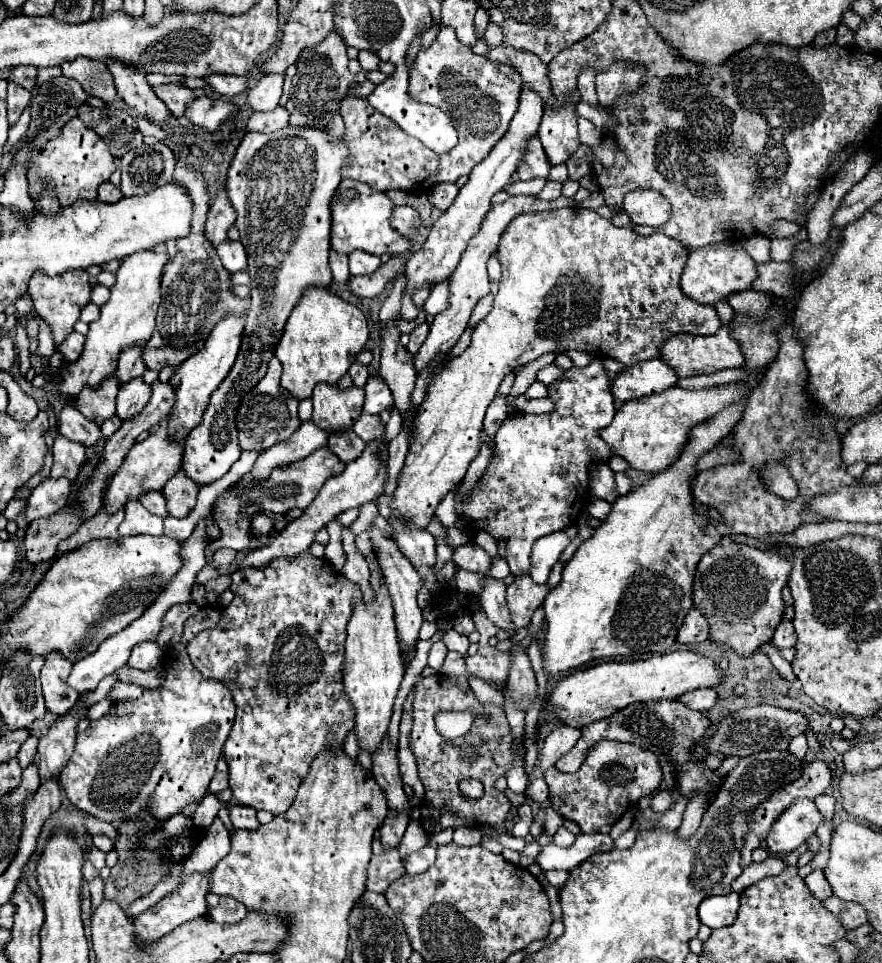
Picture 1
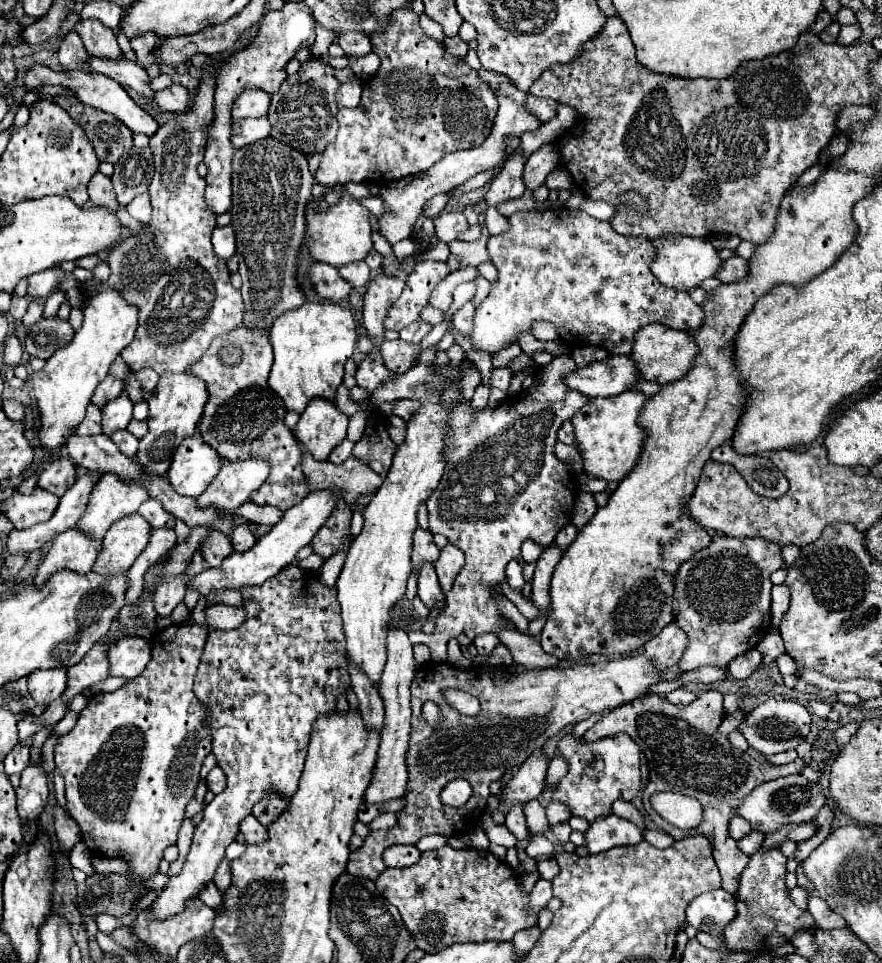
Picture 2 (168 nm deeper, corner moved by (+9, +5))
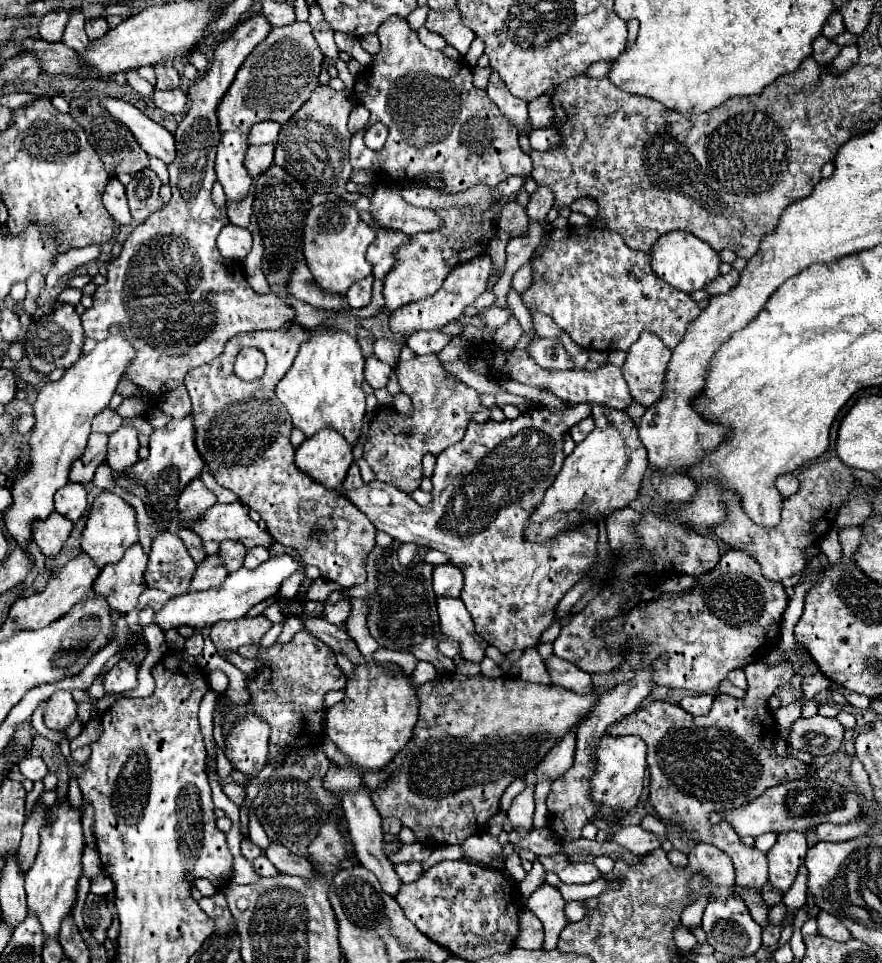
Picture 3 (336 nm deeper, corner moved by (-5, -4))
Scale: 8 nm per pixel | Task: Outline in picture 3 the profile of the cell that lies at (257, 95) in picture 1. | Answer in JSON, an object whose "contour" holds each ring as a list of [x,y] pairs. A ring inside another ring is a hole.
{"contour":[[[260,121],[250,129],[248,143],[250,145],[262,145],[262,143],[276,143],[280,131],[280,123],[276,121]]]}

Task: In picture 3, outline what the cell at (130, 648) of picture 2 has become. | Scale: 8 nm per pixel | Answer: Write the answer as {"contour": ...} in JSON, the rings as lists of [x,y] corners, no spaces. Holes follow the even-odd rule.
{"contour":[[[120,659],[110,671],[104,673],[104,687],[110,693],[122,693],[138,687],[138,667],[128,661]]]}

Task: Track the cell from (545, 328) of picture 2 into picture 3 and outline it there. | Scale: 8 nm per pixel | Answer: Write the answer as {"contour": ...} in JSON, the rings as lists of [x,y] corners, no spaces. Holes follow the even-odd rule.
{"contour":[[[532,313],[534,317],[534,329],[538,337],[546,337],[546,339],[558,339],[562,335],[562,329],[556,327],[556,323],[552,319],[548,319],[542,313]]]}

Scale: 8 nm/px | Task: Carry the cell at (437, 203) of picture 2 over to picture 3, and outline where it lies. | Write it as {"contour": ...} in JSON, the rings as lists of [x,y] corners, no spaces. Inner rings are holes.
{"contour":[[[378,185],[370,199],[370,213],[378,221],[378,227],[396,229],[408,235],[418,231],[436,231],[442,227],[442,219],[434,209],[412,207],[400,197],[400,191],[390,185]]]}

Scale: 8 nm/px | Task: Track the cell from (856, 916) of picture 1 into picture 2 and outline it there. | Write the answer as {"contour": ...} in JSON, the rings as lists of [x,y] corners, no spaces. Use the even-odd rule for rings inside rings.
{"contour":[[[810,896],[808,912],[812,914],[812,918],[816,922],[816,928],[820,928],[820,930],[834,930],[834,928],[844,928],[846,926],[844,918],[834,914],[830,910],[830,906],[826,906],[826,902],[818,896]]]}

